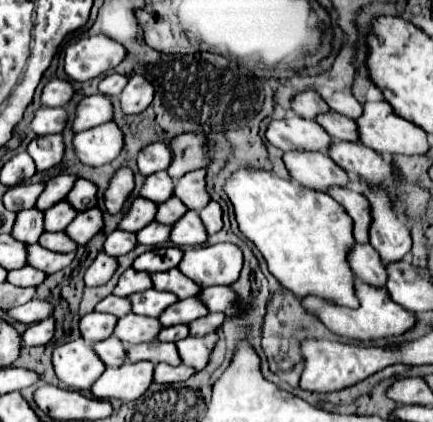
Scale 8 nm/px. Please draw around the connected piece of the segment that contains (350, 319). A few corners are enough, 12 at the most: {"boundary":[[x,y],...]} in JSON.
{"boundary":[[357,281],[359,309],[319,297],[301,303],[339,337],[377,341],[403,335],[415,313],[387,289]]}

